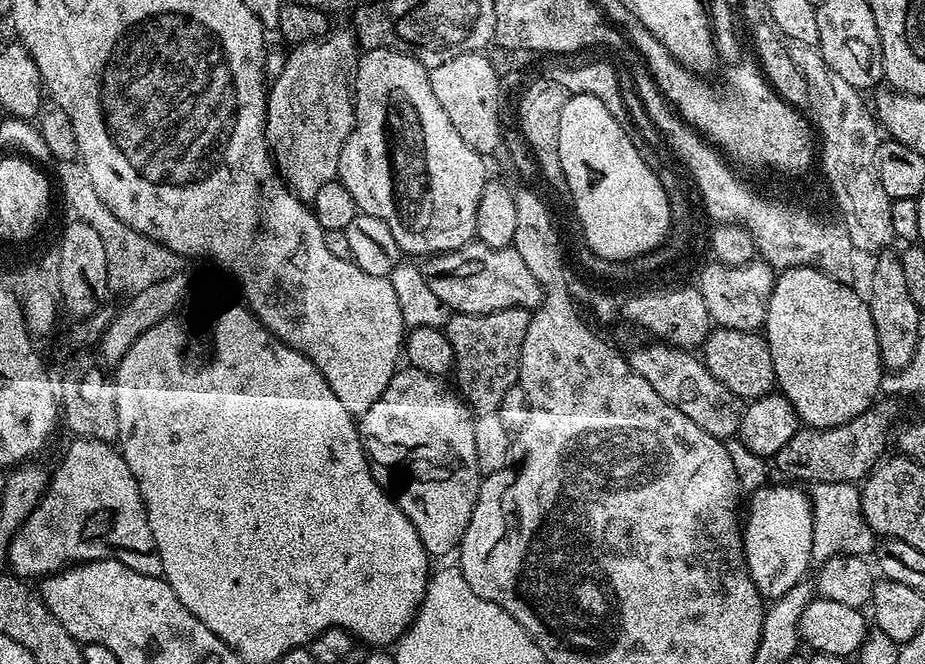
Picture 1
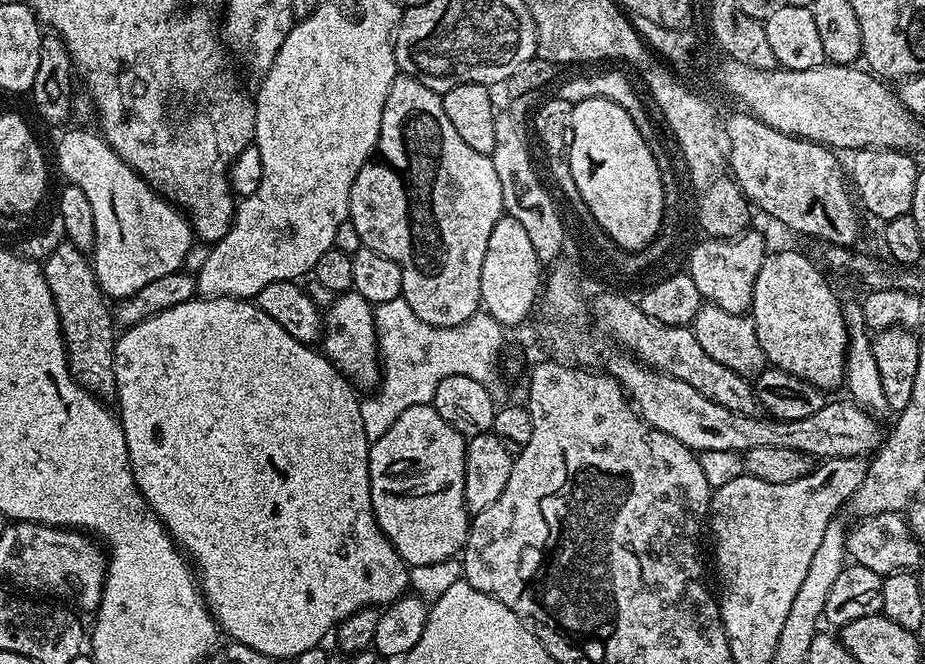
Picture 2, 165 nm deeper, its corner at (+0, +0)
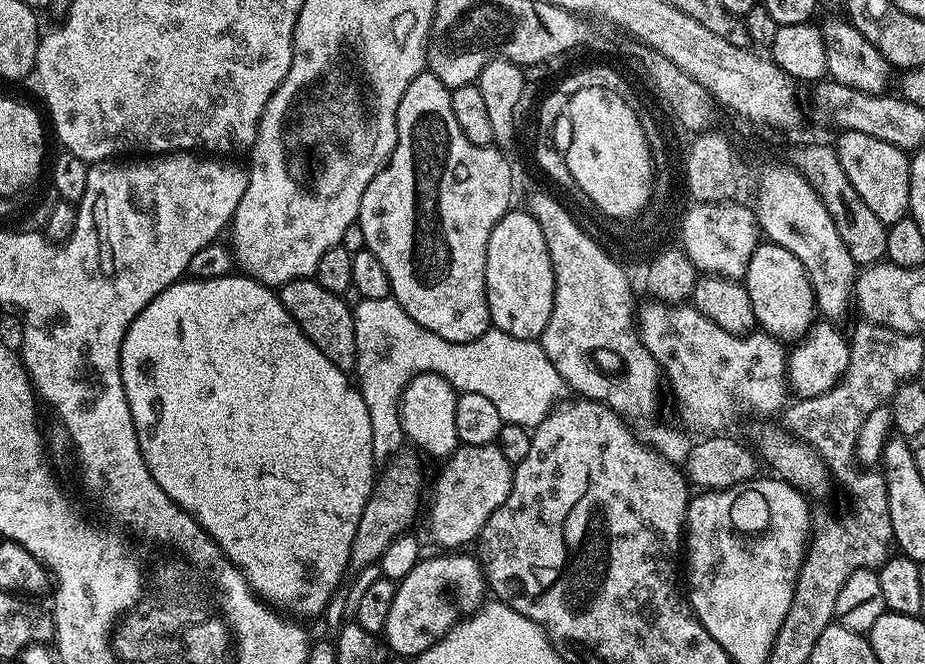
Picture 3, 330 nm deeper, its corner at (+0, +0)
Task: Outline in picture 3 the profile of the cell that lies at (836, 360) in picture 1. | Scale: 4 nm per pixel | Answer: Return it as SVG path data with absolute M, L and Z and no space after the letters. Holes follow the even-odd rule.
M760 243L754 250L754 258L750 258L742 283L750 294L756 324L781 342L799 341L817 319L816 295L812 293L810 278L802 270L802 262L782 246Z

